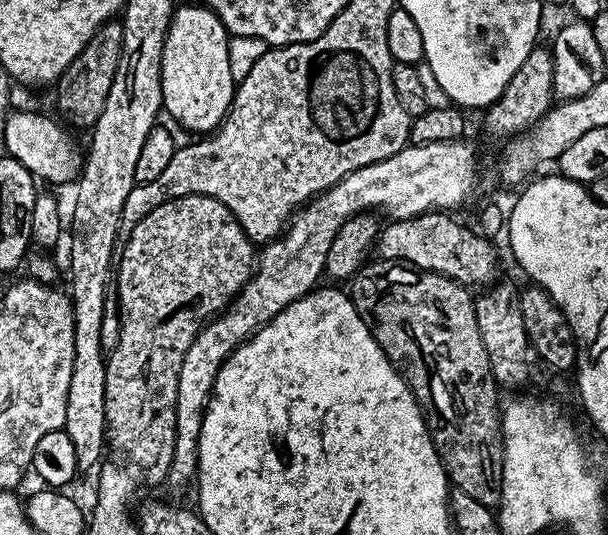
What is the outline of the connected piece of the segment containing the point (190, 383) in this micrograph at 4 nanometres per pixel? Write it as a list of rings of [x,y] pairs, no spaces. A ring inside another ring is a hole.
[[[459,138],[448,143],[409,145],[374,165],[366,165],[342,177],[342,181],[321,191],[295,212],[282,234],[267,244],[261,255],[259,252],[247,285],[204,330],[197,333],[194,345],[190,345],[186,357],[182,357],[176,398],[176,436],[167,486],[184,487],[196,479],[204,410],[208,408],[212,386],[224,362],[260,328],[278,317],[286,305],[298,301],[321,282],[330,241],[334,241],[334,233],[342,229],[346,220],[376,209],[372,207],[384,207],[385,213],[393,215],[391,218],[396,221],[435,211],[448,213],[451,207],[460,207],[471,197],[476,187],[476,151],[464,142]]]

